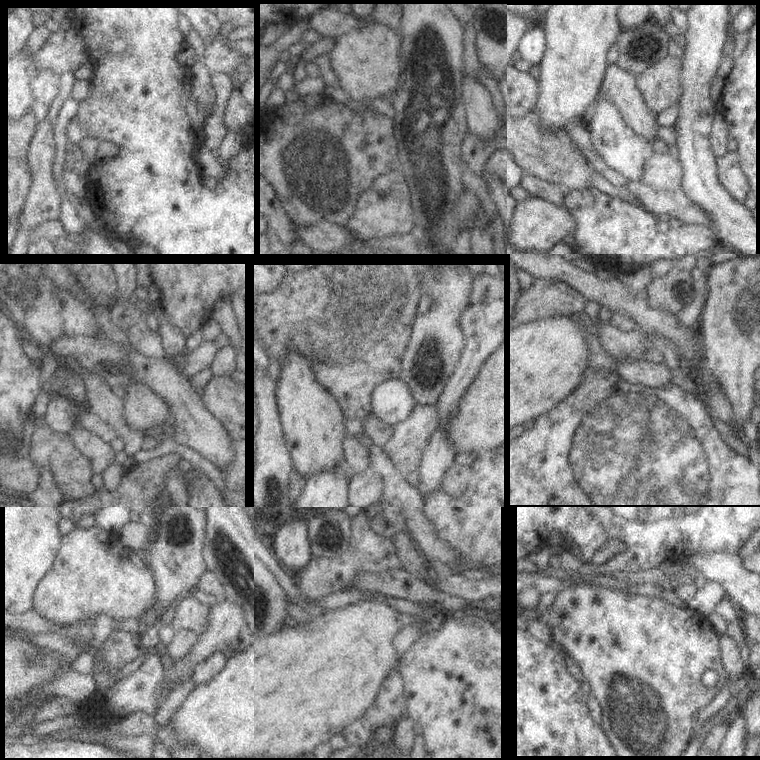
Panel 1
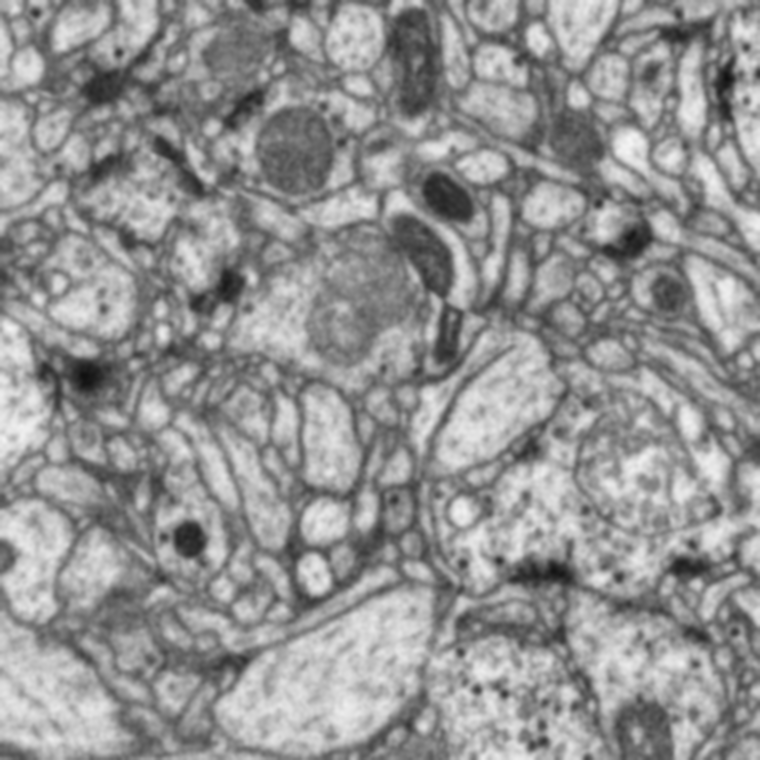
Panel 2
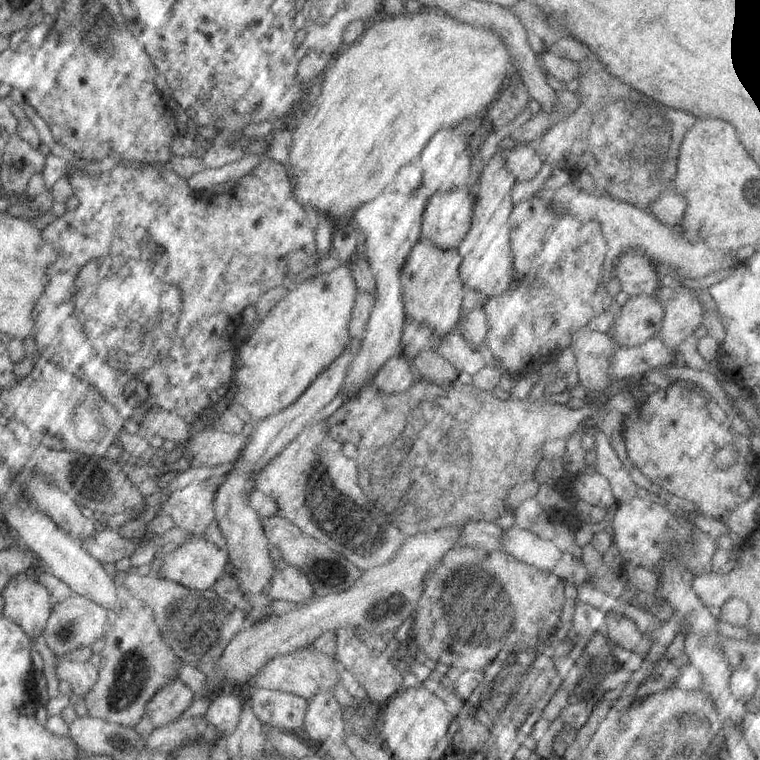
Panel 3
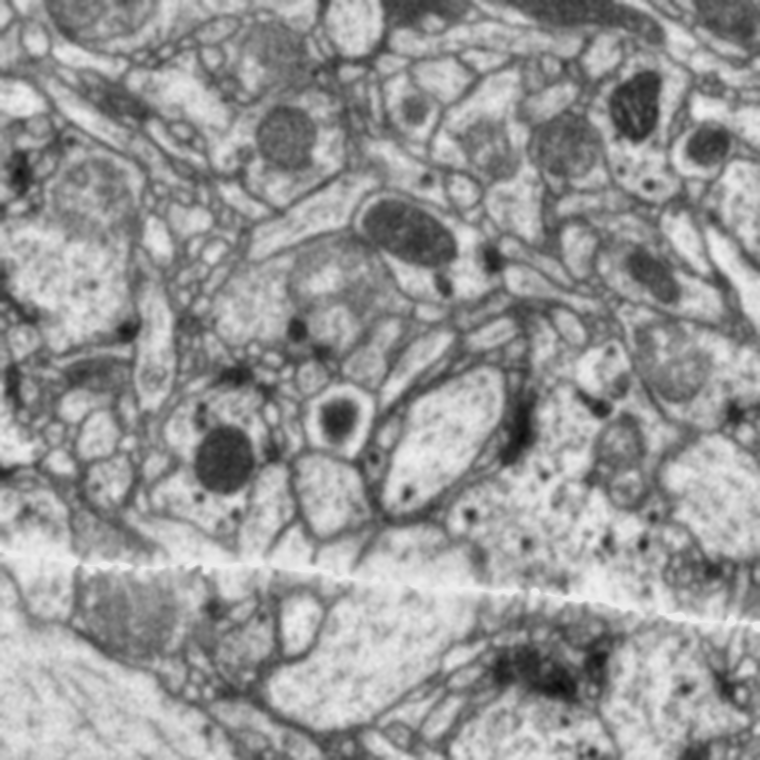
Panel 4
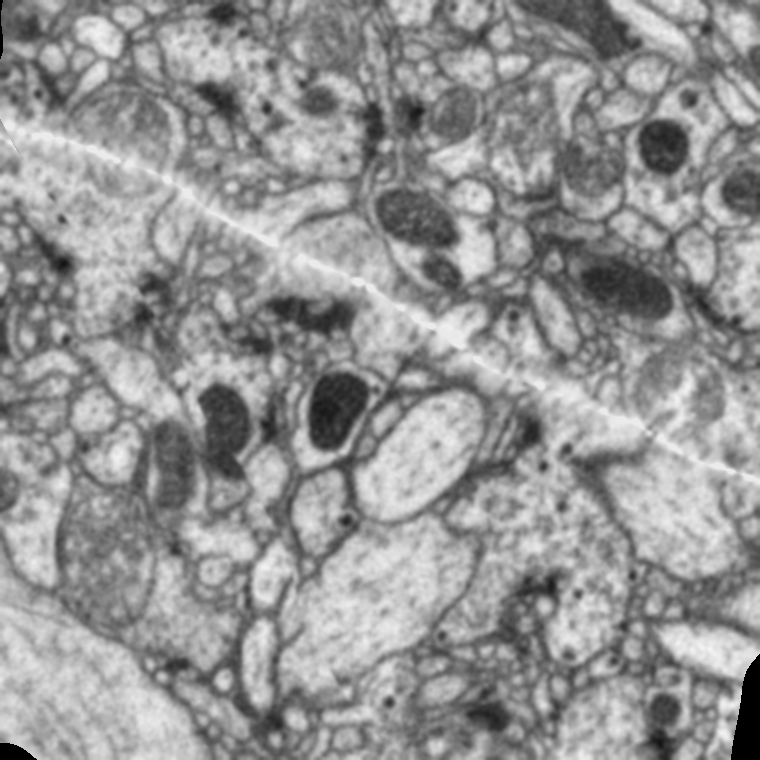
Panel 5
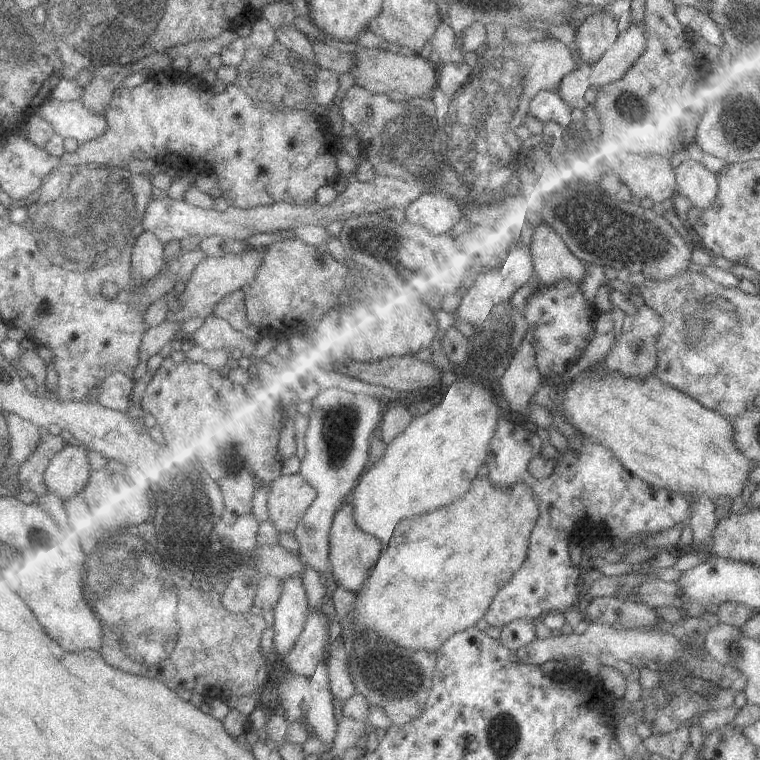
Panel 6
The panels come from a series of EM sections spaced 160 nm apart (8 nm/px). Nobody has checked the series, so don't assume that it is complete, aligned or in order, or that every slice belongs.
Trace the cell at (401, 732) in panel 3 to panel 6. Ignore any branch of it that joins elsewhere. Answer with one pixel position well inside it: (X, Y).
(339, 2)

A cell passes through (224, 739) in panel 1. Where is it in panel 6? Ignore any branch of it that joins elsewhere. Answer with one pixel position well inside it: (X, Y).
(440, 570)

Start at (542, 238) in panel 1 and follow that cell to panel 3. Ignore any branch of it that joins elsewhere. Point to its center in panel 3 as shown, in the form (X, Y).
(198, 563)

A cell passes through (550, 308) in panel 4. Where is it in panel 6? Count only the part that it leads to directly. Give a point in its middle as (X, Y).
(551, 261)

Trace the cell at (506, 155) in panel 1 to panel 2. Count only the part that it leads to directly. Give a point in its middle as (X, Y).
(484, 168)

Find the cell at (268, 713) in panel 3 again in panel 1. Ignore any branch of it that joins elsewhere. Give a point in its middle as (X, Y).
(513, 93)

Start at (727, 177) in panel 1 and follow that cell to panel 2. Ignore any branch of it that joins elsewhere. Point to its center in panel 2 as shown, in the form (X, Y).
(727, 157)

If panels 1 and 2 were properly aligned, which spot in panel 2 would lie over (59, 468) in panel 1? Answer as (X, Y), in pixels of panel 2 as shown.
(77, 464)

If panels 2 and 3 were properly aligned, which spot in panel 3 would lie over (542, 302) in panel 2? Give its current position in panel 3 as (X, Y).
(213, 463)

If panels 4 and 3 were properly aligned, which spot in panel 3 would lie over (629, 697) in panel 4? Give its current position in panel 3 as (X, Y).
(118, 79)

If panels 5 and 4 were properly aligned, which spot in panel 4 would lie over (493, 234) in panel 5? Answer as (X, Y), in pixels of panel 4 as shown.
(475, 227)

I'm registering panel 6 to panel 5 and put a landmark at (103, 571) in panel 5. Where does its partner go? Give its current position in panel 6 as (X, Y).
(126, 612)

